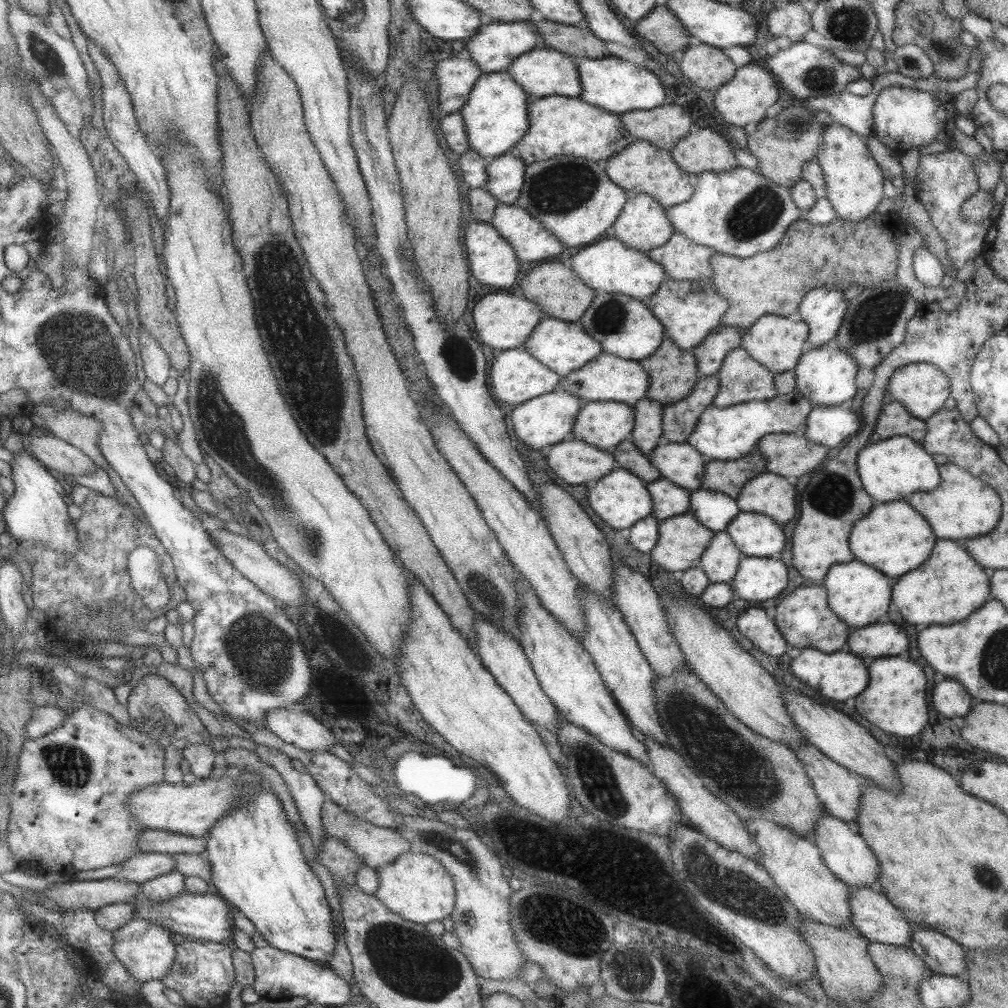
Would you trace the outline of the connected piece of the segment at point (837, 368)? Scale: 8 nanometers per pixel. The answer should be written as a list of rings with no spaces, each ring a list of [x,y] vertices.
[[[830,343],[805,349],[792,368],[794,393],[798,393],[805,400],[808,400],[813,407],[846,405],[857,390],[855,374],[858,366],[844,350]]]

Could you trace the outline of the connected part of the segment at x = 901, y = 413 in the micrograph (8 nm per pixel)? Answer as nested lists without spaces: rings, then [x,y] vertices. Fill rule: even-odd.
[[[892,401],[882,405],[878,414],[868,444],[890,436],[907,436],[920,442],[925,434],[925,422],[911,416],[900,402]]]

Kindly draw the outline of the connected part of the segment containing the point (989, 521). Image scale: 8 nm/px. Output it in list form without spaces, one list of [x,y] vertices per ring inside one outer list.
[[[946,462],[938,465],[940,474],[939,484],[929,492],[911,493],[906,500],[913,510],[916,510],[929,523],[933,534],[938,539],[947,538],[947,540],[957,540],[957,538],[973,538],[990,533],[999,522],[1002,502],[999,495],[980,478],[969,474],[964,468],[959,468],[955,464]]]

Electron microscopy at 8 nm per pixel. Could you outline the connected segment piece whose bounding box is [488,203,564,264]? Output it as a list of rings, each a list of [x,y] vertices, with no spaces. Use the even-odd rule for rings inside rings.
[[[499,203],[488,223],[513,247],[519,264],[543,260],[563,250],[555,236],[516,205]]]

